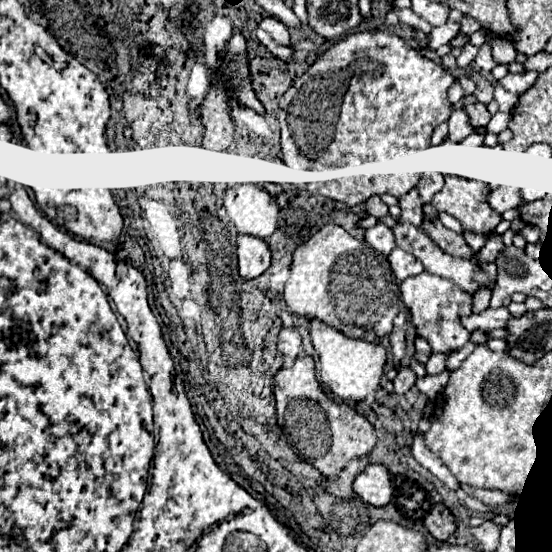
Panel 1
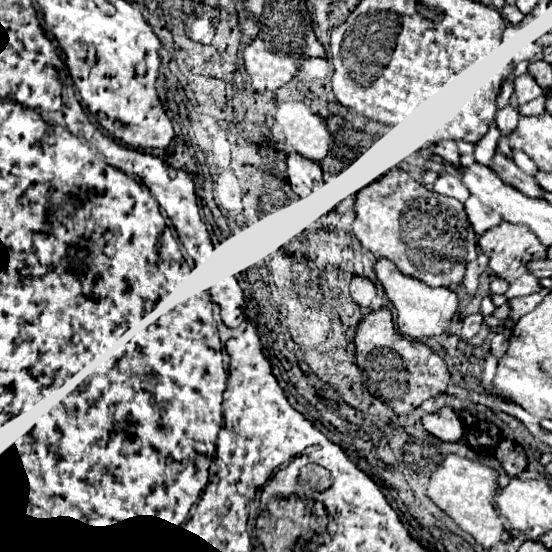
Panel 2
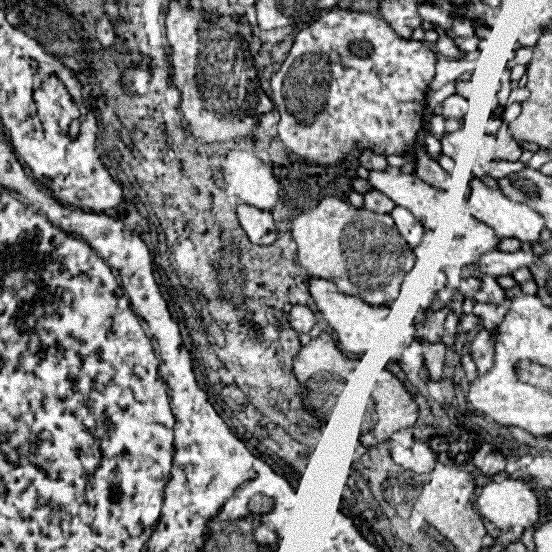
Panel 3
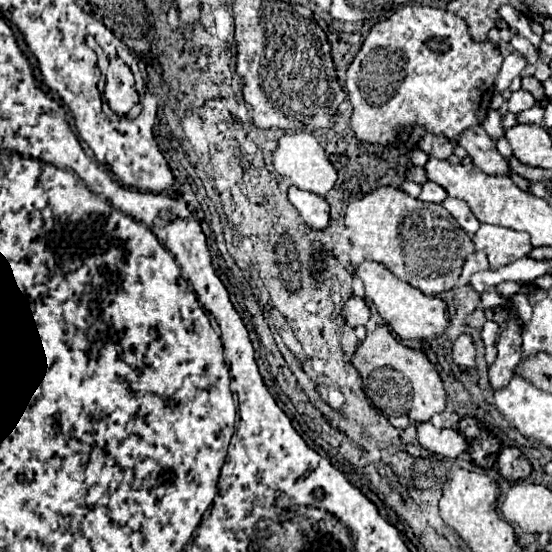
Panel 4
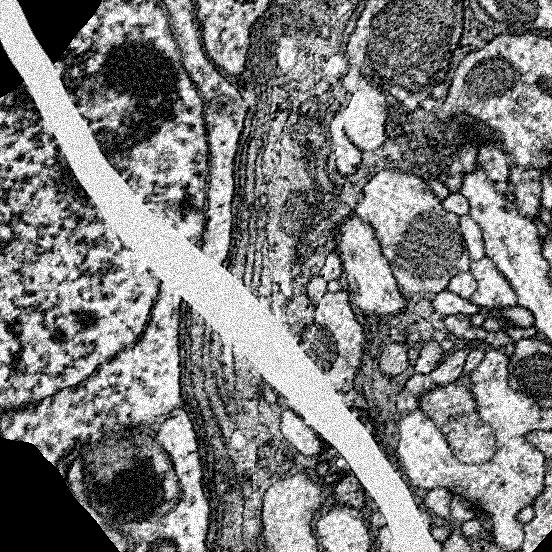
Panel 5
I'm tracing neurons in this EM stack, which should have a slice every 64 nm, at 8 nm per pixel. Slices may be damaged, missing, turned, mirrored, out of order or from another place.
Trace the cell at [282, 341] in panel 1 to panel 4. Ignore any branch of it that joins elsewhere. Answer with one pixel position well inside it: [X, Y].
[356, 313]

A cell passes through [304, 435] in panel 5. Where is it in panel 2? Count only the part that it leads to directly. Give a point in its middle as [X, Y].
[446, 426]

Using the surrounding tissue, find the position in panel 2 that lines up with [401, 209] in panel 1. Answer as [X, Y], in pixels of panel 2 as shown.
[477, 158]

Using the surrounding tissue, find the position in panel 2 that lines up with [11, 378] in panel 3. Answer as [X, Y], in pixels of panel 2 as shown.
[59, 320]

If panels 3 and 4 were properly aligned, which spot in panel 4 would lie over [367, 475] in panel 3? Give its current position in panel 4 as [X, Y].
[398, 455]

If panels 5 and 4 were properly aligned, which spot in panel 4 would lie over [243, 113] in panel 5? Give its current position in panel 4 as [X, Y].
[186, 212]

